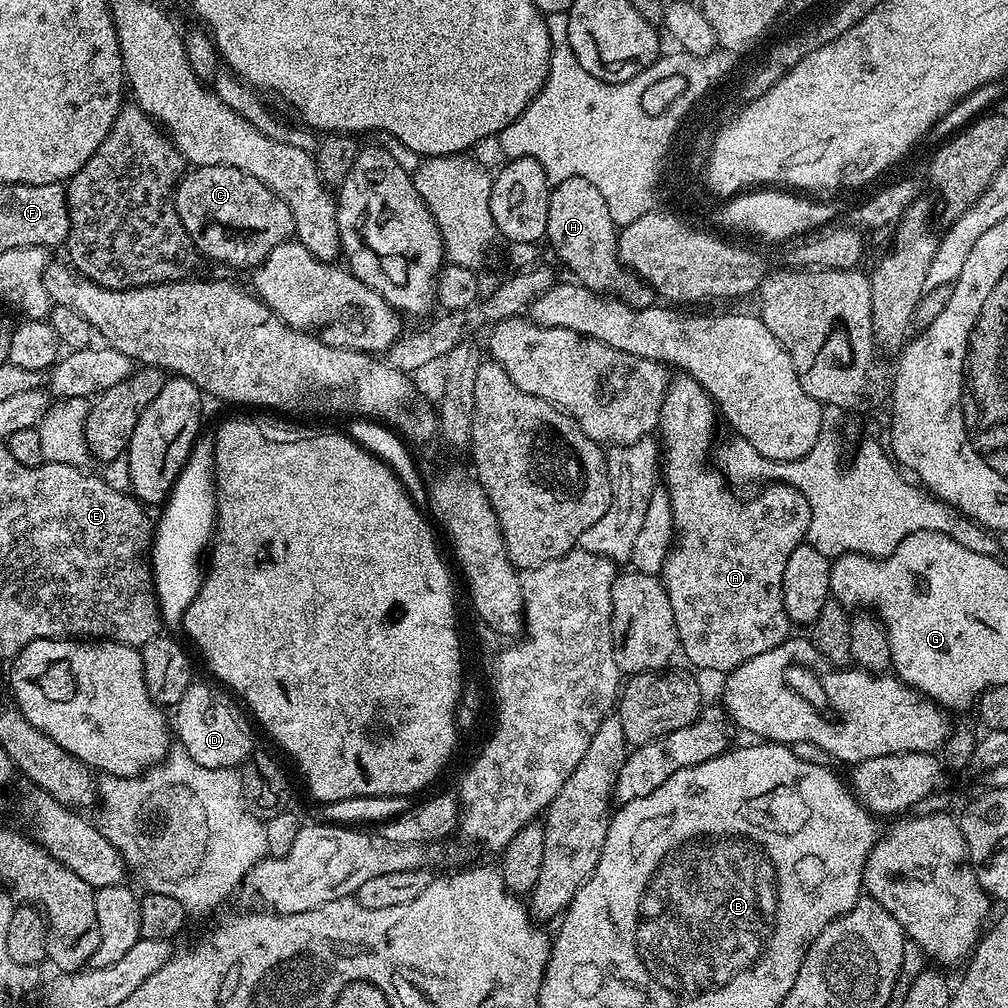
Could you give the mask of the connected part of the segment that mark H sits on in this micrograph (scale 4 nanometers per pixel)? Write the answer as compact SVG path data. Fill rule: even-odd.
M566 178L555 185L549 194L549 224L547 242L552 243L556 256L573 272L584 287L611 294L634 308L647 308L653 303L654 293L648 284L633 274L620 261L617 252L618 225L606 210L606 198L598 194L598 186L586 178Z

